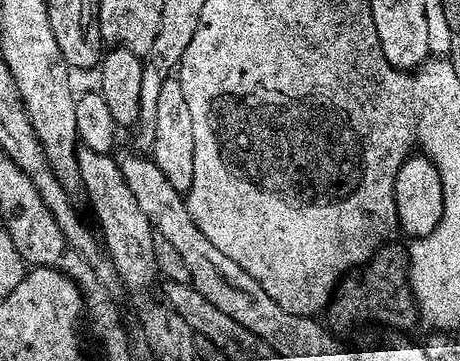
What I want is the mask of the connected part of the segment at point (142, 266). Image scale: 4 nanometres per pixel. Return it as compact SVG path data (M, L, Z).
M80 148L77 153L79 159L79 180L82 188L87 188L91 196L91 209L103 228L101 241L105 251L115 266L118 280L123 281L127 289L135 293L143 293L154 281L157 281L159 268L155 262L155 246L157 234L151 228L149 219L141 212L132 191L126 186L121 171L115 162L114 156L106 153L94 153L92 149Z

